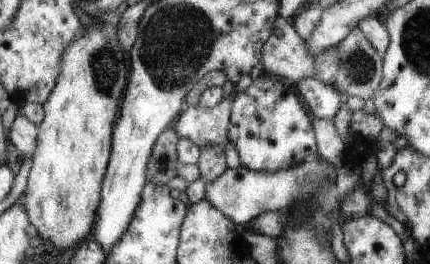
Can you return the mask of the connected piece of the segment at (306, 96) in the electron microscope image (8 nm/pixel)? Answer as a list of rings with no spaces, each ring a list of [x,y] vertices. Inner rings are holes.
[[[300,79],[296,87],[298,96],[302,96],[306,106],[312,110],[312,116],[319,119],[331,119],[344,100],[342,94],[332,86],[331,82]]]

